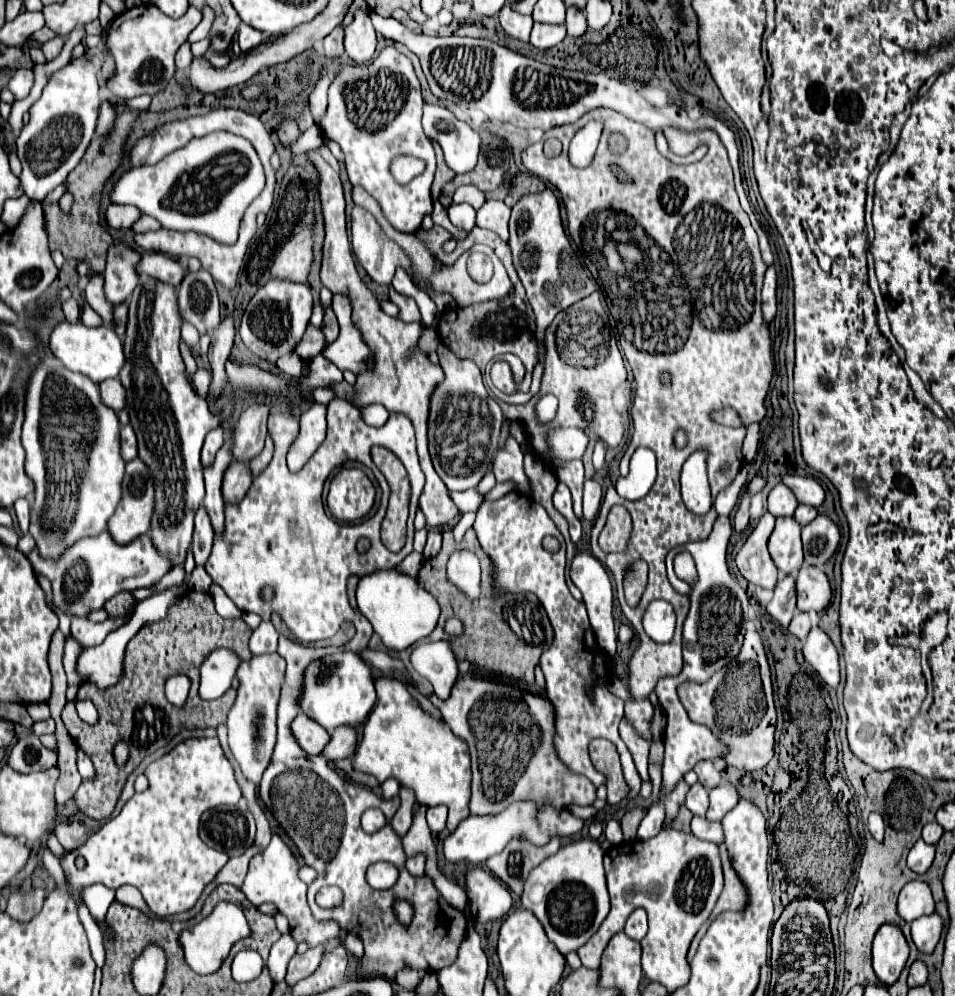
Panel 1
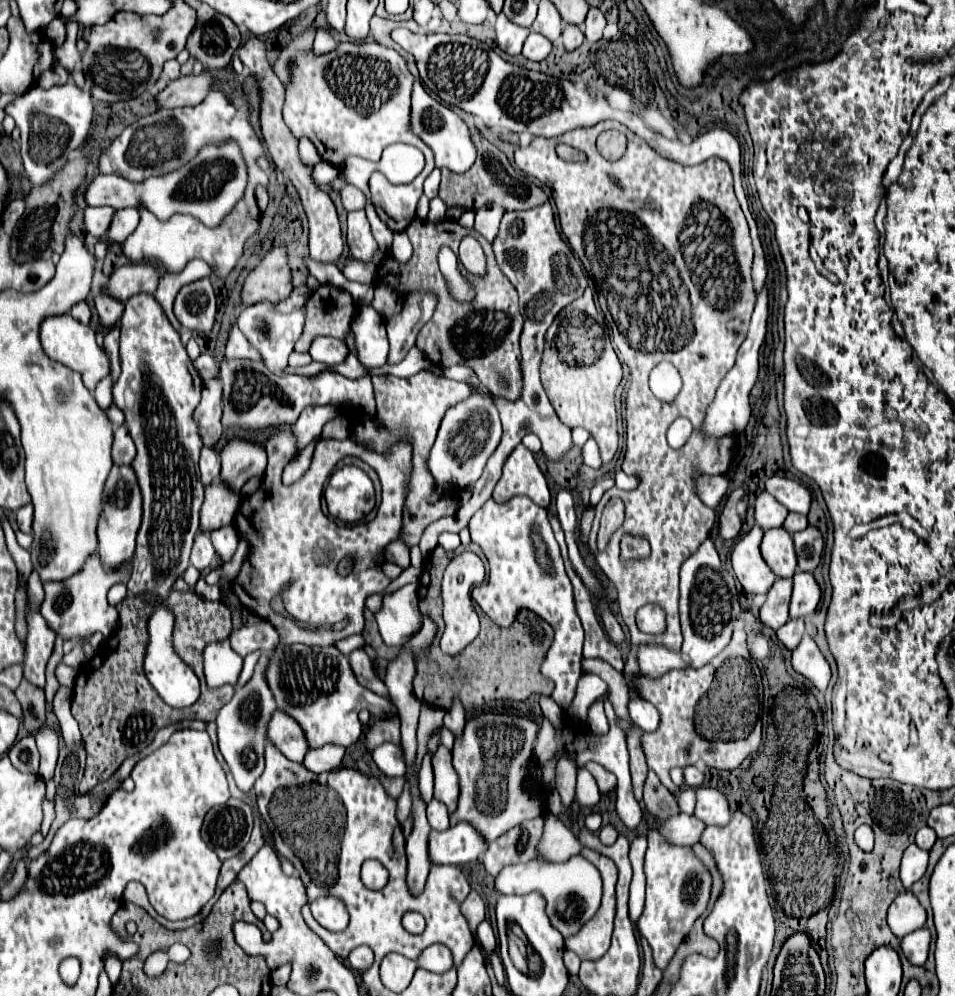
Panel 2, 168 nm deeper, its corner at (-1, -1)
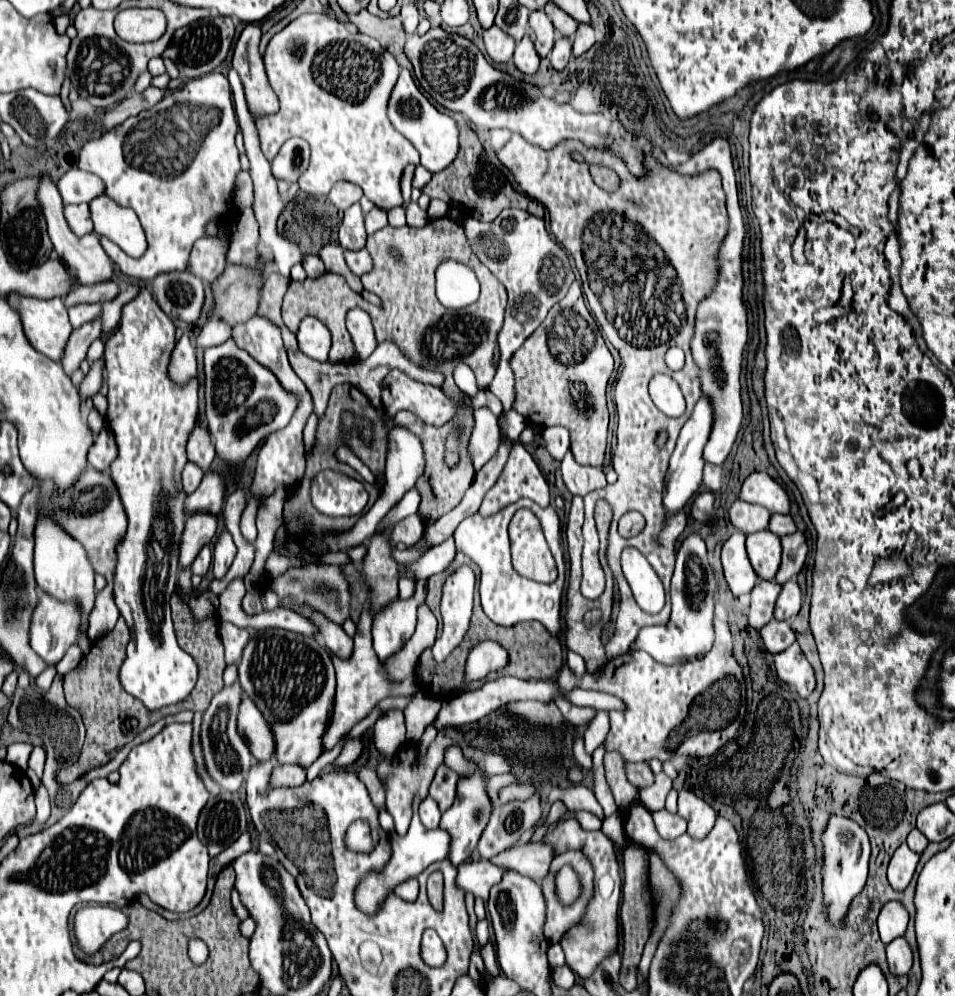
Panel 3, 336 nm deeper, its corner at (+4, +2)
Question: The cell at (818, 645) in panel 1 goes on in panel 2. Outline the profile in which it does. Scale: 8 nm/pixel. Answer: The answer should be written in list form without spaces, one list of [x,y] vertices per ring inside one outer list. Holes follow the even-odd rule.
[[[804,634],[798,648],[792,652],[792,666],[798,674],[806,676],[818,690],[822,692],[826,690],[832,676],[830,664],[820,652],[820,648],[816,646],[816,642],[812,640],[812,636]]]

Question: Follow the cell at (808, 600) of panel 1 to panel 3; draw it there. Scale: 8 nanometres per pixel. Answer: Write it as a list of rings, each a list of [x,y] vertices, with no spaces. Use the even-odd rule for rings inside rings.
[[[795,579],[787,581],[777,597],[777,603],[775,603],[775,619],[779,621],[785,621],[793,615],[797,615],[801,609],[801,589],[797,585]]]

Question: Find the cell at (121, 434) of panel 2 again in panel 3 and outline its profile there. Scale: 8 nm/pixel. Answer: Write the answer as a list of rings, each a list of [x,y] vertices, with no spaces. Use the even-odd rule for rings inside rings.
[[[105,427],[97,437],[95,443],[91,445],[91,451],[87,453],[87,463],[97,469],[97,471],[107,471],[111,461],[117,457],[117,447],[115,447],[115,437],[113,433]]]

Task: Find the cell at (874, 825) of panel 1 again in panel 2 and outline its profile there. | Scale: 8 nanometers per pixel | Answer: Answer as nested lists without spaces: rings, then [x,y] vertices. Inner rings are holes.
[[[862,824],[862,826],[856,830],[854,838],[856,838],[856,842],[858,842],[858,846],[860,846],[862,850],[866,850],[866,852],[872,850],[872,846],[874,846],[874,830],[872,830],[868,824]]]

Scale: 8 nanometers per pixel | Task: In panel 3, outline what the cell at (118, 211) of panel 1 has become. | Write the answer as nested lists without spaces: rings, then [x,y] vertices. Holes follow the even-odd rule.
[[[79,203],[79,205],[65,205],[63,207],[63,215],[67,219],[67,225],[71,227],[71,231],[77,237],[83,237],[87,233],[93,231],[93,223],[91,223],[91,215],[89,215],[89,207],[87,203]]]

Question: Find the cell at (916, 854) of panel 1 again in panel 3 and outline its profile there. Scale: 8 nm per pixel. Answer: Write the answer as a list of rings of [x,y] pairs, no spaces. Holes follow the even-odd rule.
[[[905,843],[893,853],[889,861],[889,869],[887,869],[887,879],[895,891],[903,891],[909,885],[915,873],[917,861],[919,861],[919,855],[913,853]]]

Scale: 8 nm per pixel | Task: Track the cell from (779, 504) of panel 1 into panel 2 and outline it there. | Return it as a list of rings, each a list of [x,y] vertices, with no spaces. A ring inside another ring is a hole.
[[[762,492],[756,498],[756,524],[762,526],[764,530],[782,526],[786,516],[788,516],[788,510],[784,510],[784,506],[780,506],[780,502],[772,498],[772,494]]]

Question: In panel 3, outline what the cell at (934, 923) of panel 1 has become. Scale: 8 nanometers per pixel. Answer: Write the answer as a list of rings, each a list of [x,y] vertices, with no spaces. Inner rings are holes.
[[[897,937],[897,939],[893,939],[887,945],[887,955],[889,955],[887,963],[889,963],[891,975],[901,977],[901,975],[909,973],[911,961],[913,961],[913,953],[911,953],[911,947],[907,945],[907,941],[903,937]]]

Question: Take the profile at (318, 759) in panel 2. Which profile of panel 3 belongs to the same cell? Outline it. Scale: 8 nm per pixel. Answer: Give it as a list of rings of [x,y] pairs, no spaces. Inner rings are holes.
[[[299,765],[275,767],[269,783],[271,787],[299,787],[305,783],[305,769]]]

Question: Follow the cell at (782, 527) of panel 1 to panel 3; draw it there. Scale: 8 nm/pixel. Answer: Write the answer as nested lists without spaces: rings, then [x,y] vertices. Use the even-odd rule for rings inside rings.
[[[757,531],[747,535],[747,555],[759,579],[773,579],[781,563],[781,541],[771,531]]]

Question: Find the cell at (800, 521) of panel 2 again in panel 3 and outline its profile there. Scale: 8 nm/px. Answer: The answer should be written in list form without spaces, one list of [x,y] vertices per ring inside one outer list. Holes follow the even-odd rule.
[[[771,515],[771,523],[769,523],[769,531],[783,537],[787,533],[795,533],[797,527],[793,523],[793,519],[789,515]]]

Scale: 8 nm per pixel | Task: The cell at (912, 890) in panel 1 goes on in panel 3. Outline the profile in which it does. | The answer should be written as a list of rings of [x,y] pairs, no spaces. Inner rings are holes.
[[[889,901],[883,905],[877,923],[879,923],[881,941],[887,945],[905,933],[909,923],[909,913],[899,901]]]

